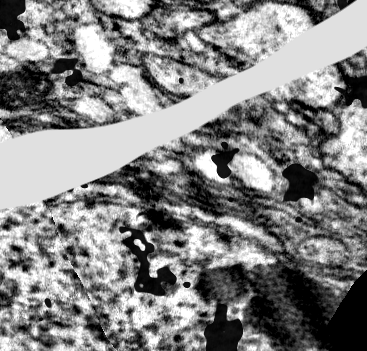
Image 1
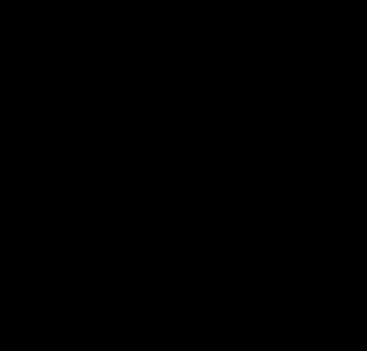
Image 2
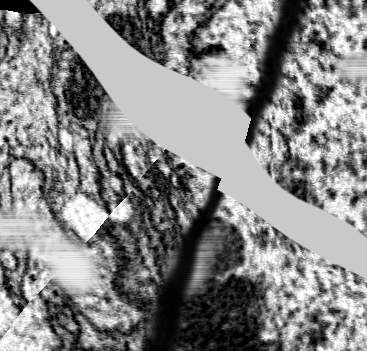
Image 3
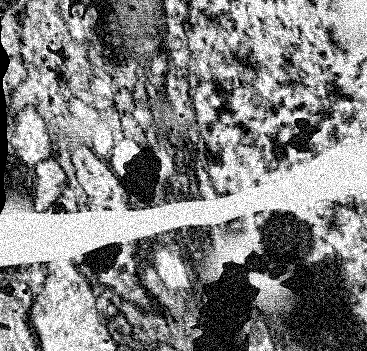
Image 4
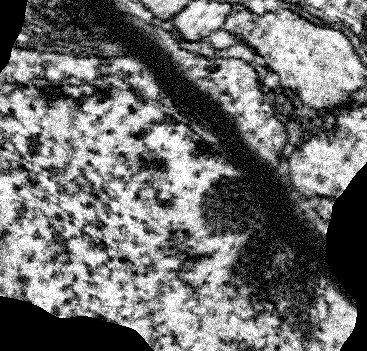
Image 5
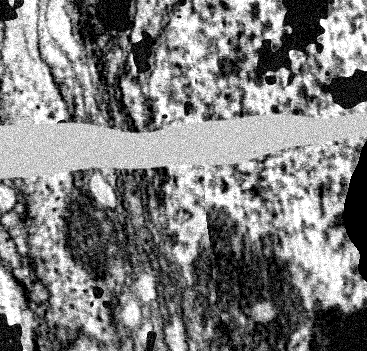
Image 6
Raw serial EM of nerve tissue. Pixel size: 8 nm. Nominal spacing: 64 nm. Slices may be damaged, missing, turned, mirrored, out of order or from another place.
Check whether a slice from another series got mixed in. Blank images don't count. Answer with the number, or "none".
none

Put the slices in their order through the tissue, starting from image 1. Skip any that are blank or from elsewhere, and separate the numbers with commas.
1, 4, 3, 5, 6

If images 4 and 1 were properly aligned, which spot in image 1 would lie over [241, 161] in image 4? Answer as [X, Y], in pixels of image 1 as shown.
[165, 250]

